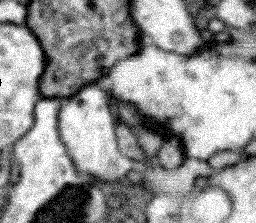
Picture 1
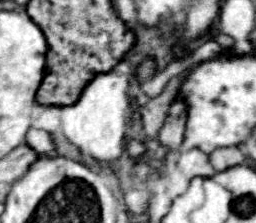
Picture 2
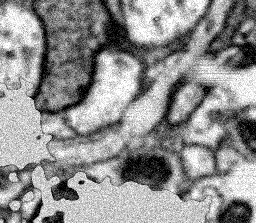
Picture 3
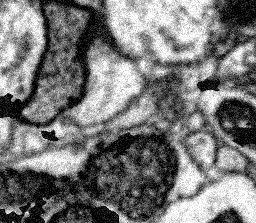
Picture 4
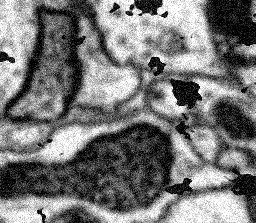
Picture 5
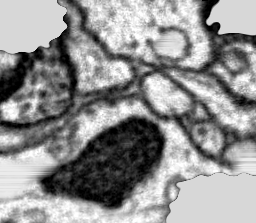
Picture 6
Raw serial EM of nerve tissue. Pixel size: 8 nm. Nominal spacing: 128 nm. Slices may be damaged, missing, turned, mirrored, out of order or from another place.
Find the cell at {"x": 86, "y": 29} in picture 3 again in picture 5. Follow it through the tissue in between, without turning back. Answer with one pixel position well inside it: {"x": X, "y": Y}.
{"x": 54, "y": 80}

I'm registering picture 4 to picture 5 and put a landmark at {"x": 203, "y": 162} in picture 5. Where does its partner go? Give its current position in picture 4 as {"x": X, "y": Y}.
{"x": 202, "y": 161}

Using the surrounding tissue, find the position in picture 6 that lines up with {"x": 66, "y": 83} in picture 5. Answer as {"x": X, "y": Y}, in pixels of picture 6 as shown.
{"x": 67, "y": 81}

